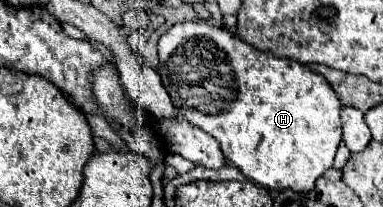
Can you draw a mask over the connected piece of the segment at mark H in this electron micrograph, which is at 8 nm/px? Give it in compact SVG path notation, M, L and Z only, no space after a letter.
M184 21L184 23L176 23L172 25L158 41L158 55L160 55L160 65L158 65L158 75L162 79L162 85L166 87L174 107L178 109L178 113L194 123L196 127L204 129L208 135L212 135L220 147L222 147L222 153L228 161L232 161L232 165L236 165L248 179L252 179L254 183L262 185L264 189L274 189L274 191L286 191L286 189L292 189L292 191L310 191L316 183L316 179L328 171L334 163L334 155L336 155L336 149L338 149L338 143L342 141L342 119L340 119L340 101L334 93L334 89L330 89L330 83L310 71L306 65L298 63L298 61L292 61L292 59L280 59L280 57L274 57L270 53L262 53L258 49L254 49L252 45L244 43L242 39L238 37L232 37L228 31L220 29L220 27L214 27L214 25L208 25L208 23L200 23L200 21Z

